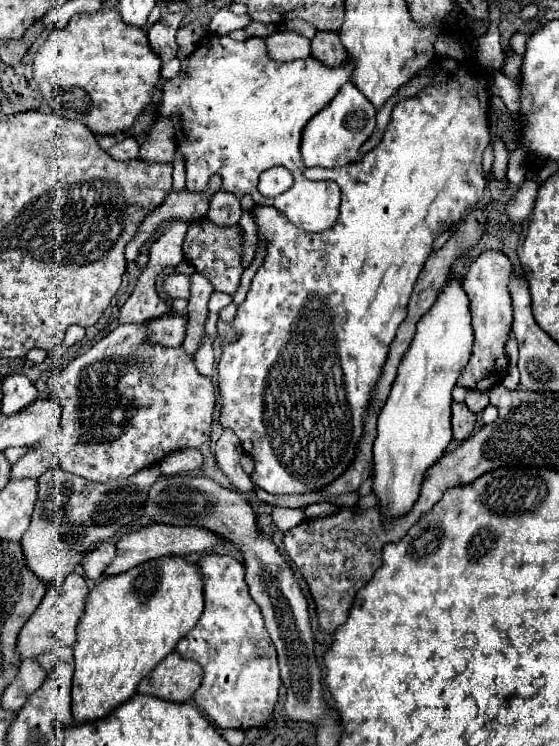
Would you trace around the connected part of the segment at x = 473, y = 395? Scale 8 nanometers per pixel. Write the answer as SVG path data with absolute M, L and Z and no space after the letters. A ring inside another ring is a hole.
M470 390L464 402L472 412L479 413L489 404L488 393L488 391Z

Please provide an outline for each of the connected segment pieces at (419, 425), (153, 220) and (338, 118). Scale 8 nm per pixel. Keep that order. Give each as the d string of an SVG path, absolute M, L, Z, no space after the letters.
M449 275L447 283L437 295L437 301L417 323L415 337L405 357L401 359L389 399L383 405L377 421L377 439L373 445L373 475L375 475L373 491L381 499L383 513L389 517L405 515L413 507L419 495L425 469L431 467L445 453L449 441L453 439L451 437L451 403L453 403L451 391L457 385L457 377L461 375L461 371L465 369L471 357L471 347L473 347L473 329L471 329L469 297L463 289L463 283L457 277Z
M214 175L210 180L210 188L206 194L190 192L187 189L171 191L171 193L167 195L167 199L163 201L163 205L159 205L159 207L143 221L143 225L139 227L135 239L127 243L127 249L125 249L127 261L135 263L137 255L139 255L139 247L151 237L153 231L159 229L161 223L171 221L171 219L193 221L193 219L205 217L205 215L207 215L207 209L209 209L210 196L219 190L220 186L221 177Z
M345 83L335 99L321 109L303 129L301 155L305 167L343 167L357 159L361 145L371 137L375 129L375 107L363 97L363 93L353 85Z

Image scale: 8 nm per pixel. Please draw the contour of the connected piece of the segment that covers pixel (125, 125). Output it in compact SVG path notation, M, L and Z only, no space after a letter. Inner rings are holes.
M101 9L93 15L75 15L67 27L53 31L33 59L33 75L45 103L57 115L87 125L95 135L115 135L131 129L151 103L151 93L161 79L161 59L151 51L143 29L125 25L117 9Z

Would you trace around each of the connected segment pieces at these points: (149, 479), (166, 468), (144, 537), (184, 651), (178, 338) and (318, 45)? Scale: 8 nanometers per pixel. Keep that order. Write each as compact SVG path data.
M155 465L141 469L135 475L121 481L93 483L59 467L47 469L37 479L37 505L31 517L31 525L21 539L29 571L35 577L39 577L39 581L43 581L47 587L65 581L65 577L75 571L75 567L81 563L81 557L89 549L105 541L111 541L123 525L131 523L133 515L141 509L141 505L147 499L149 487L155 483L159 475L161 473Z
M183 449L177 453L171 453L167 459L158 463L160 472L165 476L189 473L201 465L203 457L199 449Z
M155 523L149 527L143 527L137 533L131 533L127 537L123 537L117 543L117 557L113 559L113 563L105 569L105 573L109 575L117 575L123 571L129 571L145 561L151 559L159 559L159 557L189 557L195 553L205 553L205 551L213 551L217 545L227 543L225 537L211 533L205 527L177 527L177 525L163 525L163 523Z
M209 553L197 561L197 569L203 577L205 609L195 629L179 639L175 647L181 657L197 661L205 673L193 703L219 729L267 727L281 679L275 647L265 633L259 607L247 591L245 567L233 557Z
M173 311L147 325L147 341L163 347L179 347L185 339L185 325L187 319Z
M319 31L311 39L311 55L325 65L339 65L347 59L347 51L335 31Z

